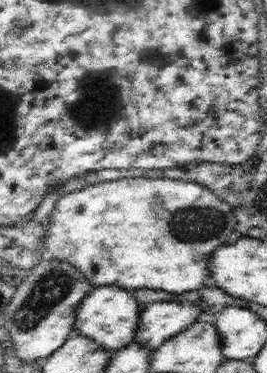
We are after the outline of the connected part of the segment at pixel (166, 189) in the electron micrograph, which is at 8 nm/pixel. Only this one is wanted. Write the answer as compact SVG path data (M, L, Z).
M106 179L106 181L96 181L95 184L84 187L82 191L74 191L62 196L56 202L52 213L50 214L50 227L46 230L43 237L44 252L50 253L50 256L58 261L69 261L79 269L85 278L94 286L100 285L118 285L128 292L135 289L148 288L168 291L173 295L185 293L189 290L197 290L202 287L206 279L210 278L209 259L213 257L215 249L224 243L230 243L234 238L234 232L239 228L238 220L232 213L229 204L219 199L208 187L200 185L186 179L186 181L176 181L176 179Z

